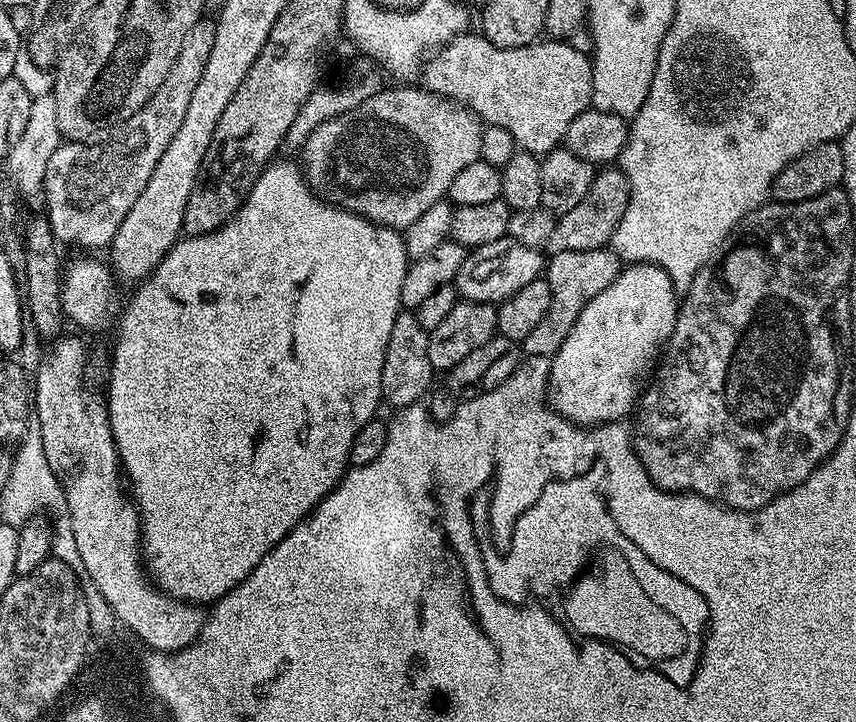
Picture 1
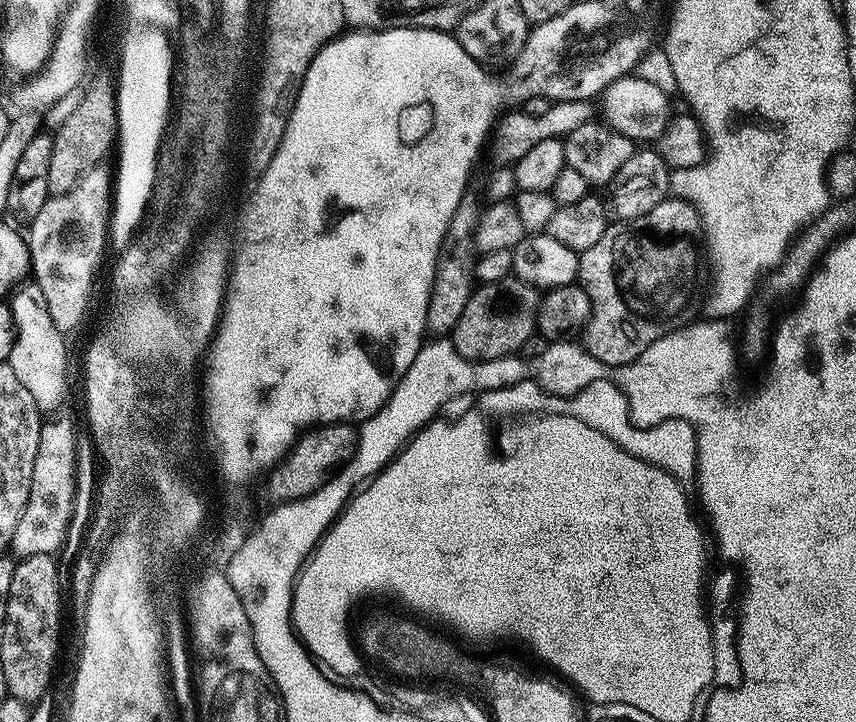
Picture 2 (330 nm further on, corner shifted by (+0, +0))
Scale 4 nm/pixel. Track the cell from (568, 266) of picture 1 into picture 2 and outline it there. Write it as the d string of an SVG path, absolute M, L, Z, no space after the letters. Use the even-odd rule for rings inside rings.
M669 198L658 202L650 214L637 220L609 223L602 238L579 253L578 283L586 290L592 307L592 317L588 319L586 329L586 347L598 362L609 364L611 368L634 362L654 342L669 332L679 332L701 315L700 303L706 300L704 287L707 284L709 287L710 280L704 277L700 246L702 250L702 223L698 210L686 200Z

